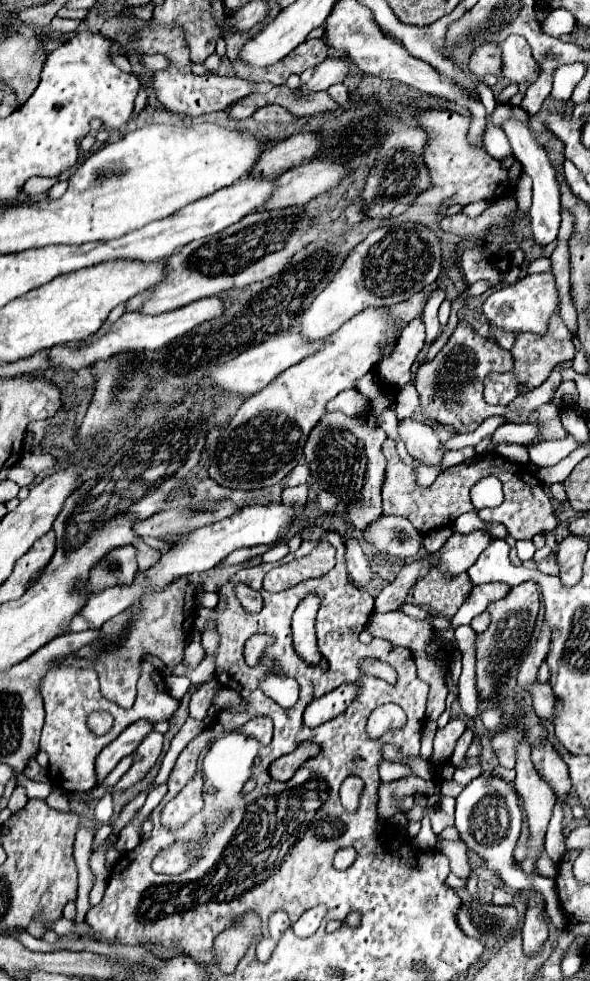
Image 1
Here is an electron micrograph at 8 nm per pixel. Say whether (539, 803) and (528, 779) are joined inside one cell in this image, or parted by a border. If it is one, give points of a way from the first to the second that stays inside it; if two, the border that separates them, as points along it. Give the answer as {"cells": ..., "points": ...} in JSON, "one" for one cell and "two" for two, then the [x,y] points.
{"cells":"one","points":[[534,791]]}

